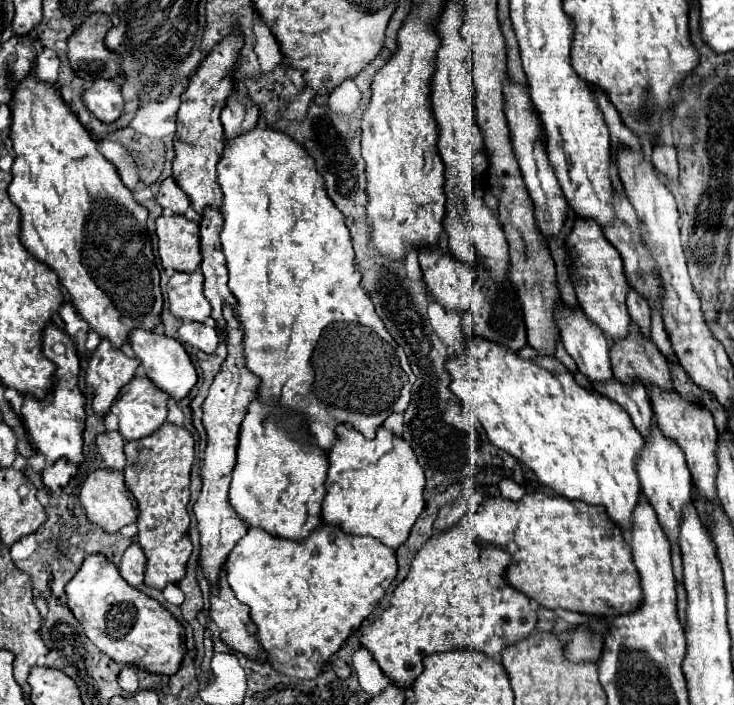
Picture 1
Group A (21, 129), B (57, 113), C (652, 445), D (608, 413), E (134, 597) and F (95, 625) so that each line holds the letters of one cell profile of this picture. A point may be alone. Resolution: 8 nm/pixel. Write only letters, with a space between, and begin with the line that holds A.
A B
C
D
E F

